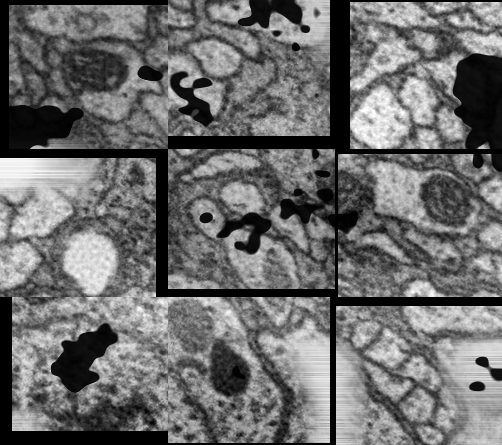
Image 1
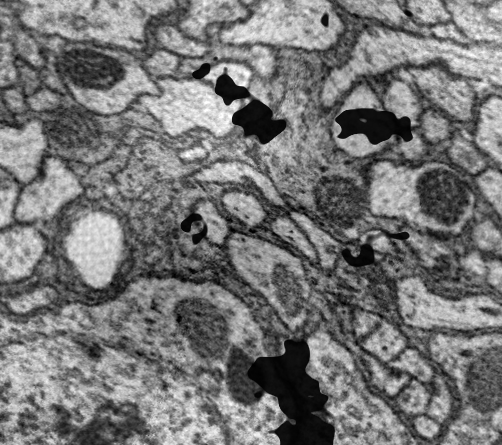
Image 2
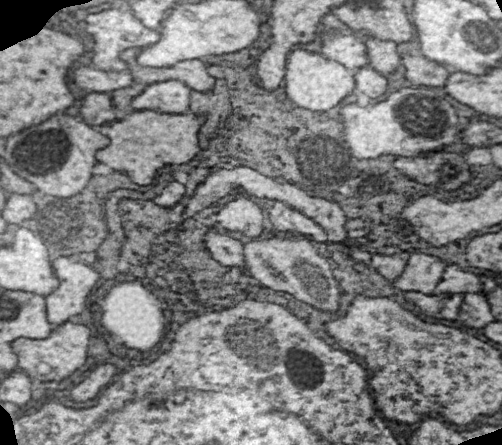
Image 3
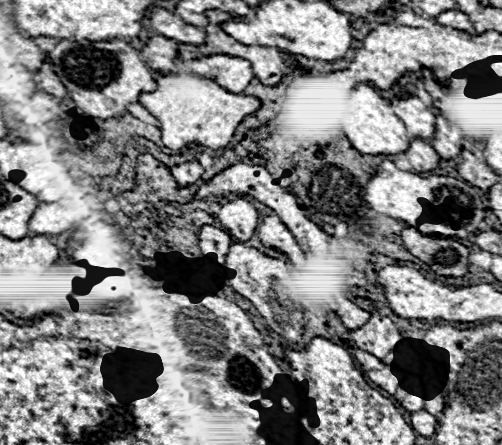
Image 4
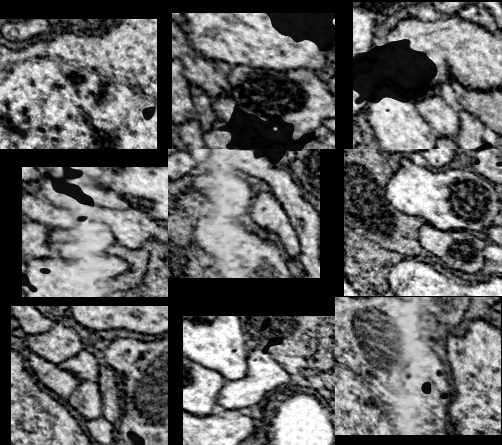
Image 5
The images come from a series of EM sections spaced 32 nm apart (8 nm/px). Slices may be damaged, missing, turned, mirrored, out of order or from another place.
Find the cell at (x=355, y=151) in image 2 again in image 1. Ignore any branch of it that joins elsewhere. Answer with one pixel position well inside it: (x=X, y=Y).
(x=380, y=122)

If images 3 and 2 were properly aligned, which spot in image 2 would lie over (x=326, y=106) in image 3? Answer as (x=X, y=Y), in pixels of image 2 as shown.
(x=363, y=156)

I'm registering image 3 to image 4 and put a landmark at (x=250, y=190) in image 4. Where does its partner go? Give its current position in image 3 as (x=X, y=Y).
(x=243, y=190)

